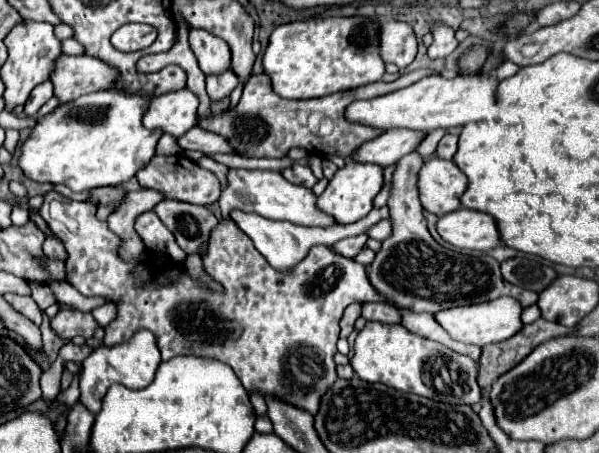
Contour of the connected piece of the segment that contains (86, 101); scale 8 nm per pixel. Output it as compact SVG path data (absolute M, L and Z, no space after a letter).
M112 91L88 93L72 103L58 105L42 117L32 135L22 145L18 165L34 181L64 183L72 191L88 191L104 185L120 185L150 163L156 143L164 135L158 129L146 129L142 119L148 99L140 95L118 95Z

